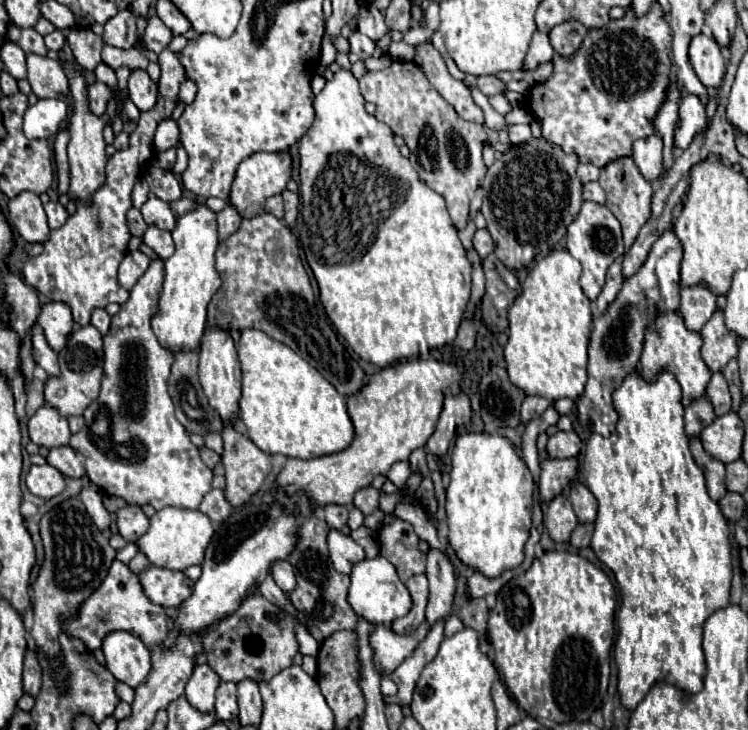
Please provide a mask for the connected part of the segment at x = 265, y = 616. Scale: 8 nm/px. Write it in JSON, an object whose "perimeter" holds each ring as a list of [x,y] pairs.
{"perimeter":[[[254,593],[244,599],[234,615],[202,637],[202,647],[208,657],[208,665],[218,673],[220,681],[240,683],[244,679],[254,679],[260,683],[292,665],[294,655],[298,653],[294,627],[296,619],[292,619],[288,611],[270,603],[260,593]]]}

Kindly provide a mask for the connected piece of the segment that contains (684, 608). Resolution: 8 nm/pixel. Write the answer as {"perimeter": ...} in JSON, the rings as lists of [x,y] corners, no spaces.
{"perimeter":[[[636,369],[634,373],[626,375],[612,399],[618,413],[616,435],[608,439],[598,433],[590,435],[582,459],[582,477],[598,499],[592,549],[596,557],[614,573],[622,593],[618,613],[620,633],[614,645],[614,659],[618,665],[618,691],[622,705],[632,711],[644,699],[650,687],[662,679],[684,689],[686,693],[696,693],[702,689],[702,677],[706,673],[702,623],[716,609],[730,603],[732,555],[728,521],[724,519],[720,505],[710,499],[704,471],[696,465],[688,447],[682,389],[676,377],[668,371],[660,371],[654,381],[646,381],[640,369]]]}

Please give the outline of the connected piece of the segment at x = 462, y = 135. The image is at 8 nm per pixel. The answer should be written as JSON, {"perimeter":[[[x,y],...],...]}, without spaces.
{"perimeter":[[[394,61],[388,69],[368,71],[360,79],[360,91],[366,101],[376,105],[376,119],[384,121],[394,135],[404,137],[410,149],[410,163],[420,179],[446,199],[454,227],[460,231],[468,223],[470,199],[486,175],[482,149],[486,143],[484,125],[458,117],[452,105],[428,83],[416,63]]]}

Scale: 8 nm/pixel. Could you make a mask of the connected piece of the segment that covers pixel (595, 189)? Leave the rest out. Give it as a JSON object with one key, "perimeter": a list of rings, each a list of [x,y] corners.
{"perimeter":[[[590,181],[590,183],[584,185],[584,199],[586,201],[594,201],[594,203],[604,203],[606,201],[604,189],[600,187],[598,181]]]}

